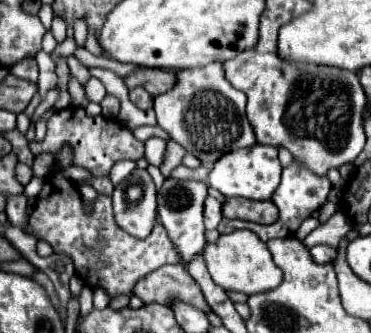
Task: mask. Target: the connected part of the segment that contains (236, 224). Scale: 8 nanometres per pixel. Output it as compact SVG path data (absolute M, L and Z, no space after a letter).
M291 162L291 166L287 166L283 170L283 176L281 176L281 184L279 188L275 190L273 194L273 202L275 206L279 208L279 220L271 226L259 226L255 228L253 222L245 222L245 220L229 220L229 218L223 218L217 226L219 234L227 234L227 232L233 232L233 230L239 230L239 228L247 228L251 232L257 232L257 236L267 242L267 240L273 240L273 238L287 238L287 236L293 236L295 230L299 228L299 224L309 218L315 210L321 208L321 204L327 200L327 194L331 190L331 184L329 184L329 178L319 178L319 176L311 176L311 172L307 172L307 168L299 168L299 164Z

